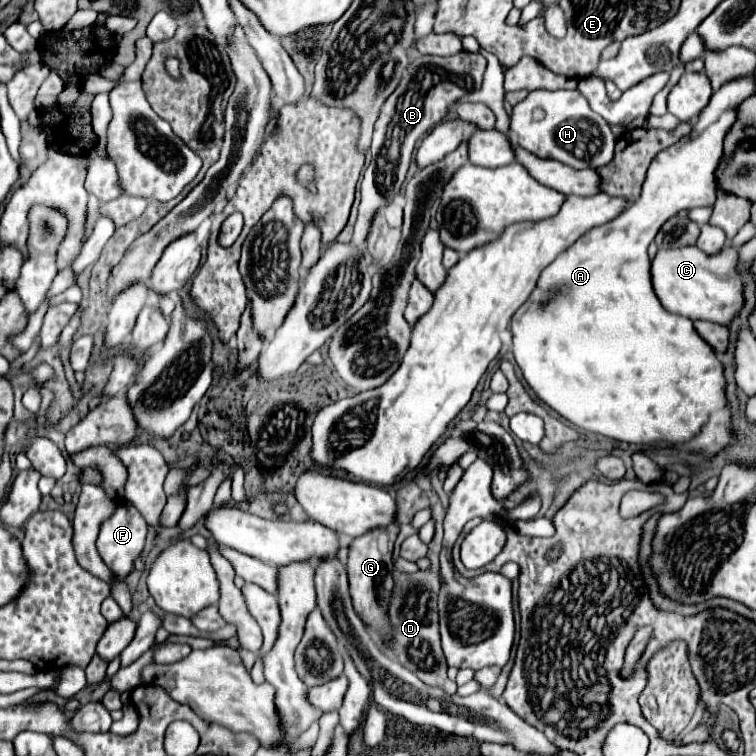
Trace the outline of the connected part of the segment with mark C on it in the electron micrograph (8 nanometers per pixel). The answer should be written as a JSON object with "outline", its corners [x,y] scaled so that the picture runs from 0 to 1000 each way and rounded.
{"outline":[[[907,325],[899,331],[870,331],[862,341],[860,368],[865,389],[873,402],[913,423],[937,423],[950,429],[963,429],[981,405],[981,373],[975,357],[976,328],[958,325],[947,339],[934,339],[921,325]]]}

